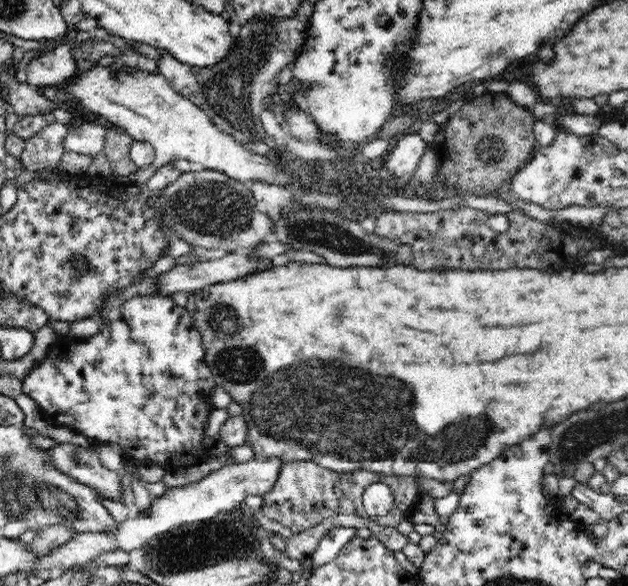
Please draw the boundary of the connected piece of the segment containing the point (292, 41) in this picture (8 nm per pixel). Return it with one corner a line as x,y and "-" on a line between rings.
297,17
253,19
237,33
236,50
215,66
190,66
177,61
167,50
159,50
158,71
169,80
175,91
207,112
219,131
234,135
239,143
262,142
261,138
268,134
259,115
266,93
271,91
269,85
284,67
297,59
305,43
307,29
308,25

